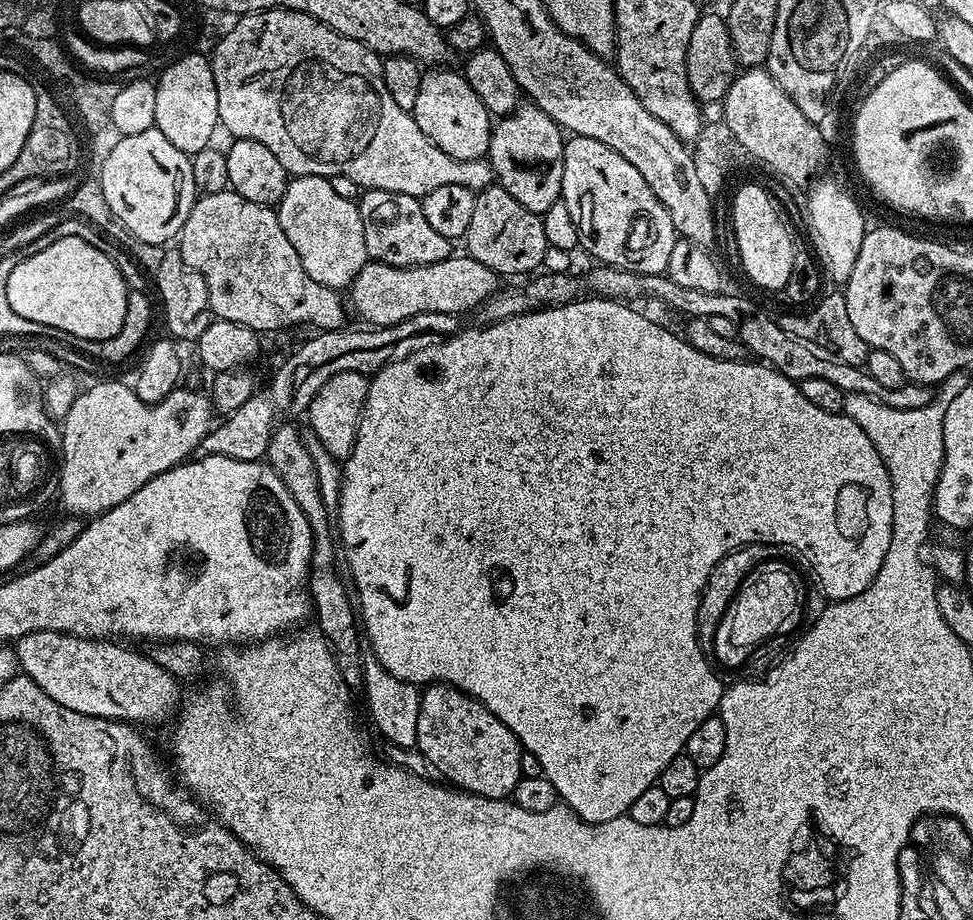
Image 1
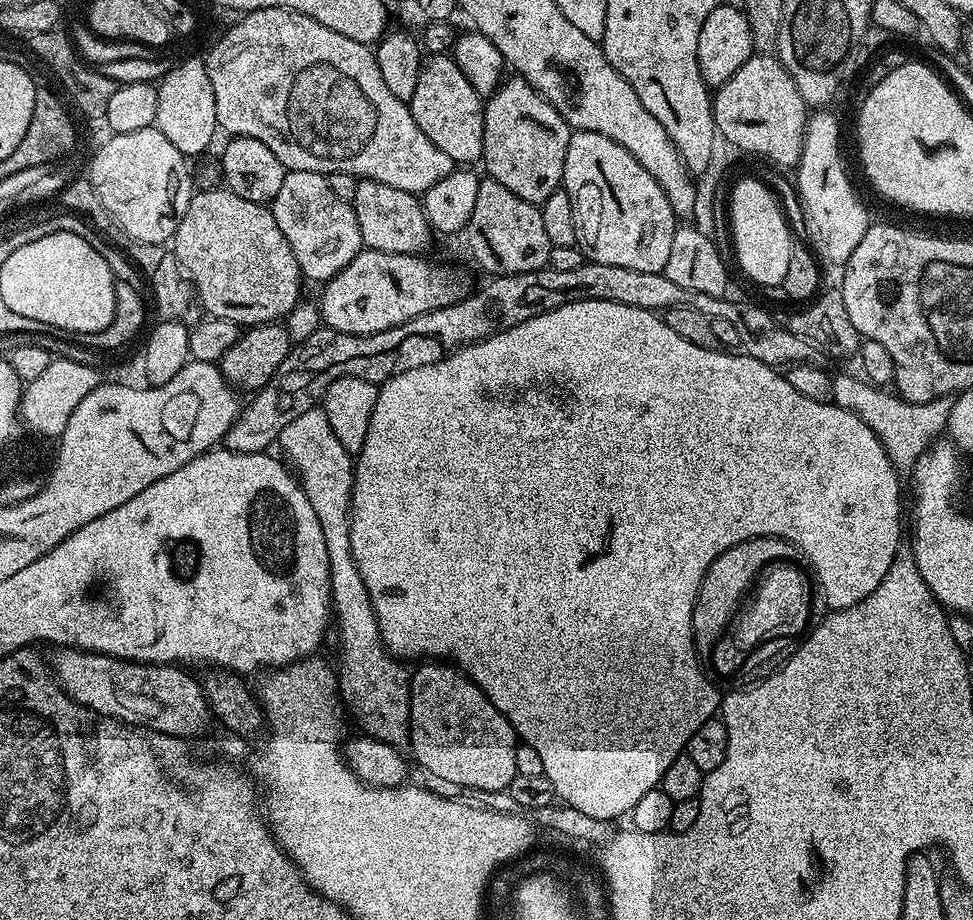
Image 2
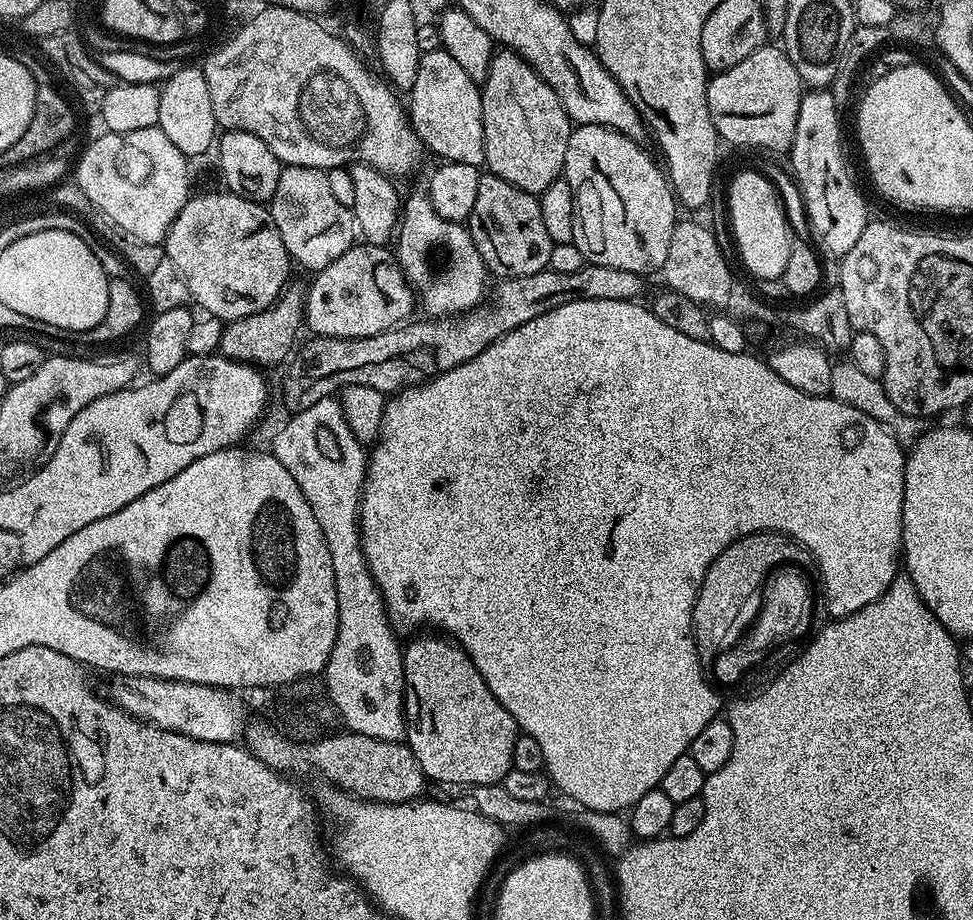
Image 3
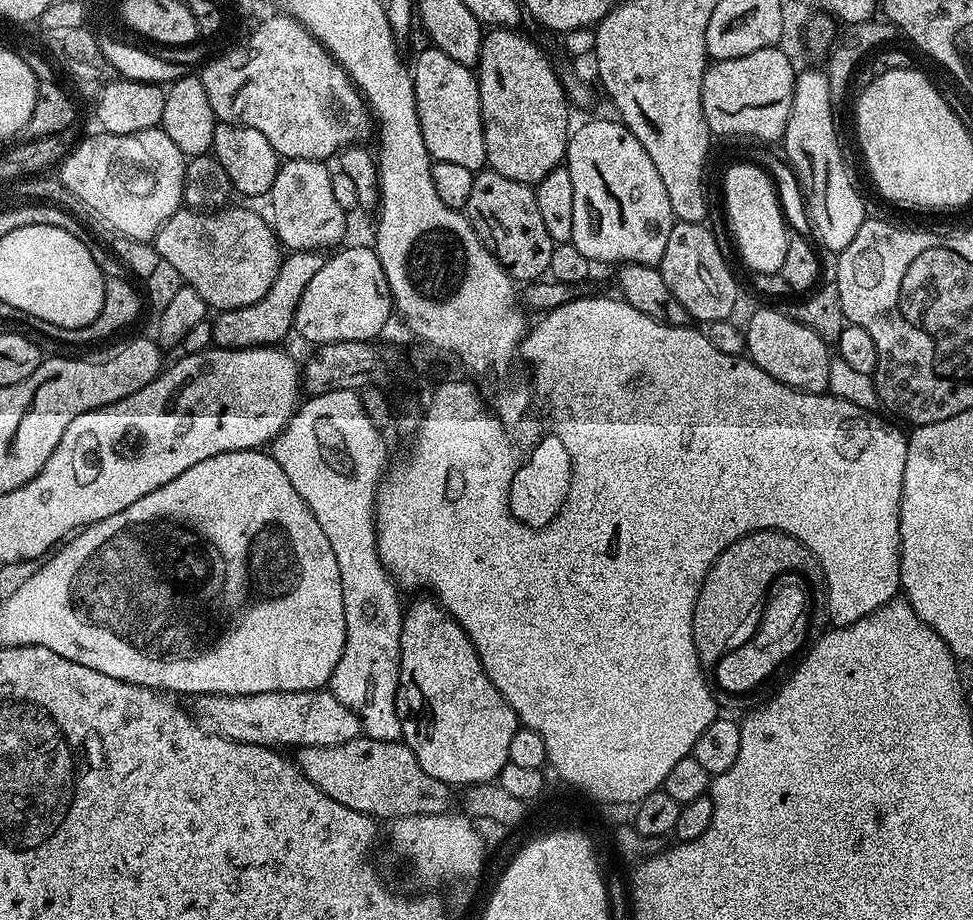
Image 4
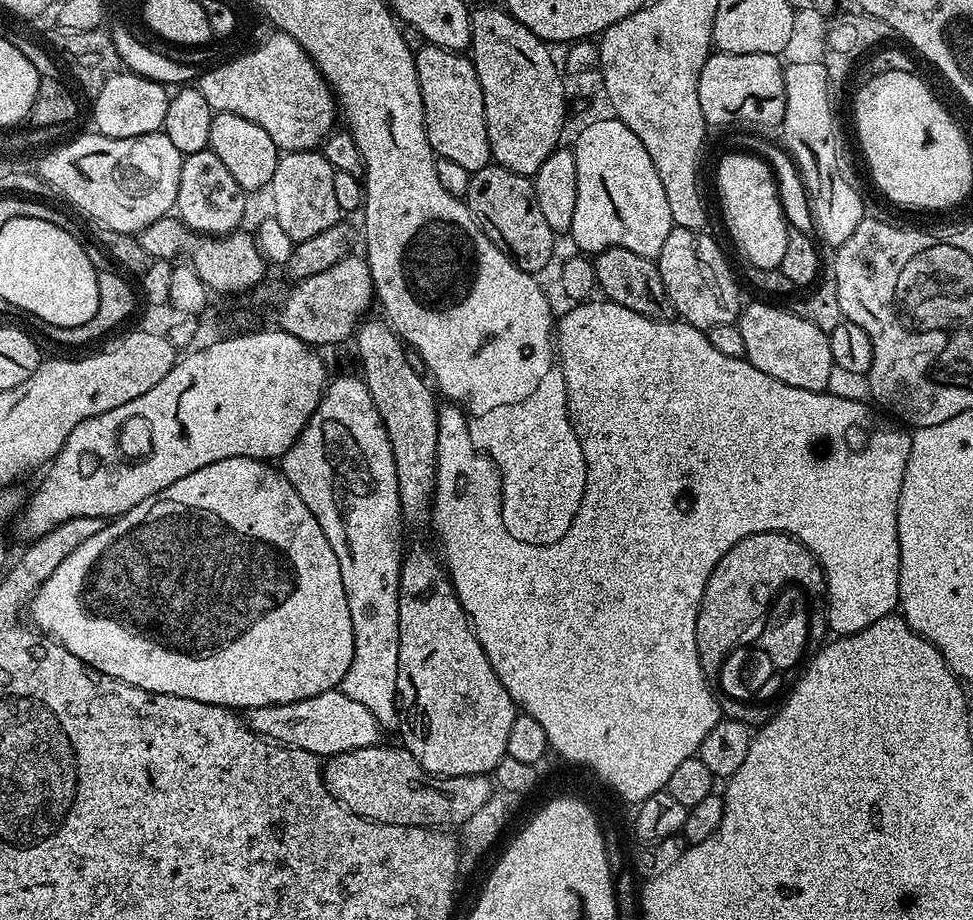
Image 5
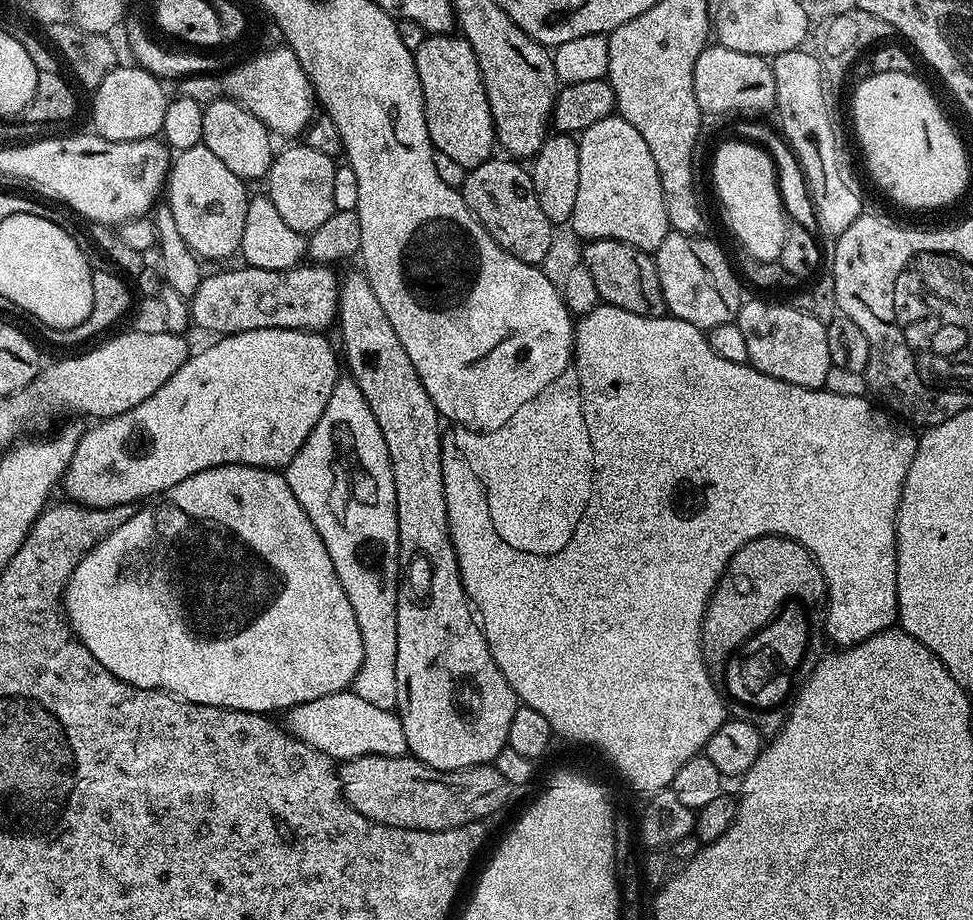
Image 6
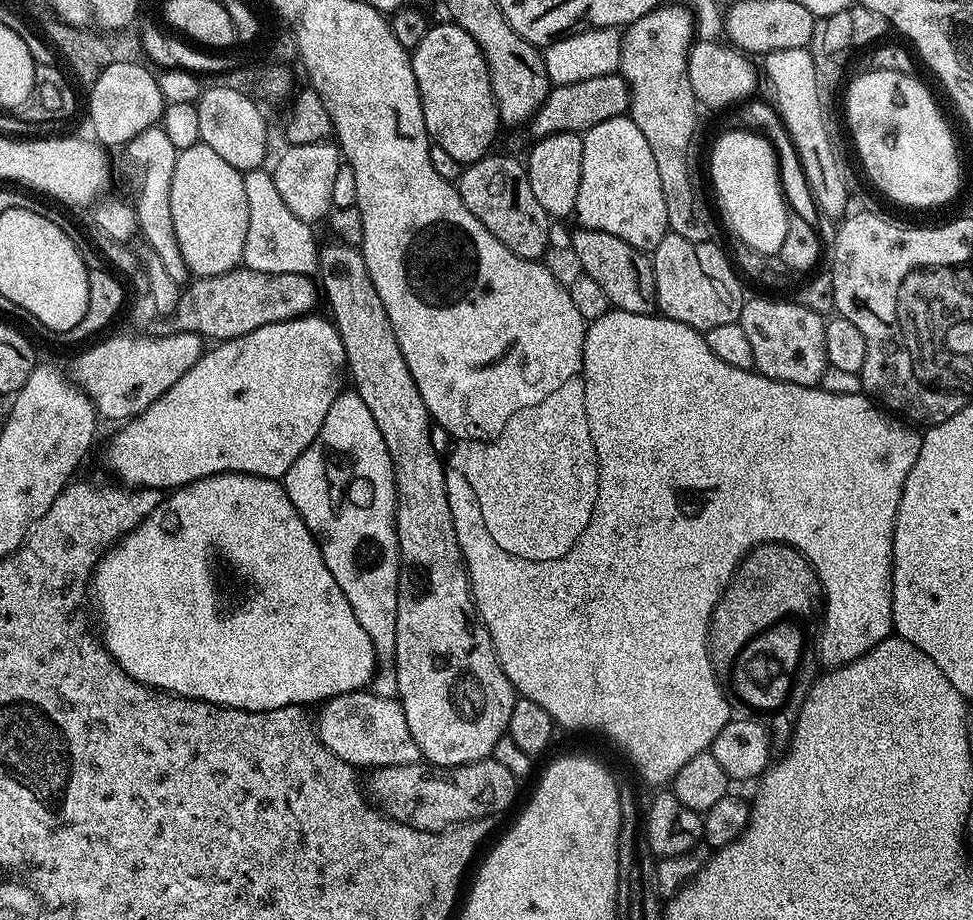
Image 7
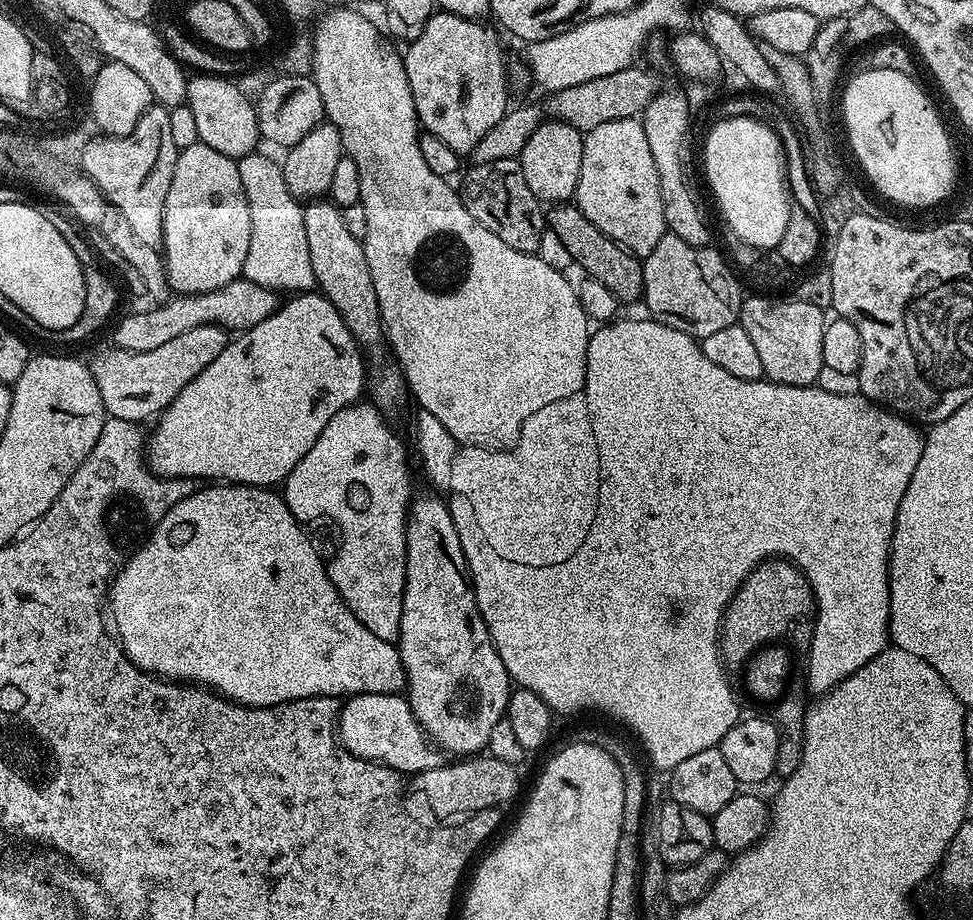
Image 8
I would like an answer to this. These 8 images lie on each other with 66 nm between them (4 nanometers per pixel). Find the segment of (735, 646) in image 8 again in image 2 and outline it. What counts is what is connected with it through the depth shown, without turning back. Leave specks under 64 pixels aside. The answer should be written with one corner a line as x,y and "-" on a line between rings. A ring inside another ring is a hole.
759,536
730,546
710,562
710,570
706,570
706,578
702,578
692,611
692,641
701,657
711,657
714,646
732,627
750,589
767,564
773,564
775,560
792,560
797,552
798,549
781,536

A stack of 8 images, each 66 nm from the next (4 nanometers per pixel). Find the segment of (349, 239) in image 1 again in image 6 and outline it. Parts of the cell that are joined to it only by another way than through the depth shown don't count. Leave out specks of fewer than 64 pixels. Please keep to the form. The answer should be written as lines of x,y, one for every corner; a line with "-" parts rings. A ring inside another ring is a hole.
296,142
293,148
284,148
275,153
266,177
266,195
286,225
301,234
318,230
326,218
336,211
334,206
334,174
338,164
333,157
314,150
306,142

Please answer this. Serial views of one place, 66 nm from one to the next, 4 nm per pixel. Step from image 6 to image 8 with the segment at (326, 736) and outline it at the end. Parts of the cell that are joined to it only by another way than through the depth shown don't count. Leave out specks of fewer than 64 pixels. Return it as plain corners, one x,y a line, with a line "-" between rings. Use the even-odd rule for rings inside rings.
358,694
343,701
338,717
338,740
350,754
376,764
385,764
401,774
415,774
441,767
441,749
429,740
422,730
418,718
403,695

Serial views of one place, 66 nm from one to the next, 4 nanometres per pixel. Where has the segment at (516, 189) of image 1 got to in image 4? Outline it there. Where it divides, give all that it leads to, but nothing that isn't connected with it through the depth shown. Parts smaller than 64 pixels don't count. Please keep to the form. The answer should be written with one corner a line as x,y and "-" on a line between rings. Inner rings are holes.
489,27
484,33
482,50
480,51
480,62
476,72
476,81
478,82
478,98
480,99
480,109
482,110
482,122
484,123
484,145
486,146
487,167
493,172
502,174
506,178
514,178
514,182
535,185
550,174
550,170
561,167
565,163
568,154
568,138
570,127
568,128
568,108
570,109
570,96
560,85
560,76
552,69
552,64
547,56
540,50
528,36
523,36
520,30
516,28
494,28

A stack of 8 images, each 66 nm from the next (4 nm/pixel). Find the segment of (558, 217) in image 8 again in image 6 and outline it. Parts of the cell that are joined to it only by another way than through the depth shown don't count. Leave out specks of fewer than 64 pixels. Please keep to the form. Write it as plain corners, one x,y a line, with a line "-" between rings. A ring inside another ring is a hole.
616,239
587,241
583,247
582,266
590,271
603,303
618,306
639,317
660,317
667,313
655,259
649,253

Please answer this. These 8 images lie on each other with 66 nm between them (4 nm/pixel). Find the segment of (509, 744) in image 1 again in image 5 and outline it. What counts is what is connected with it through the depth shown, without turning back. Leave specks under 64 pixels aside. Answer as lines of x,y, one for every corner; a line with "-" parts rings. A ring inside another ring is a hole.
416,544
403,553
400,561
400,593
398,594
398,682
396,683
396,702
398,705
398,732
404,735
403,747
427,772
436,776
483,776
495,773
498,762
508,754
506,742
510,739
510,726
514,726
514,718
518,715
516,703
510,698
506,686
494,674
494,666
490,666
490,658
486,658
486,650
478,642
472,622
462,610
456,597
456,587
448,577
448,569
444,567
441,557
431,552
424,544

